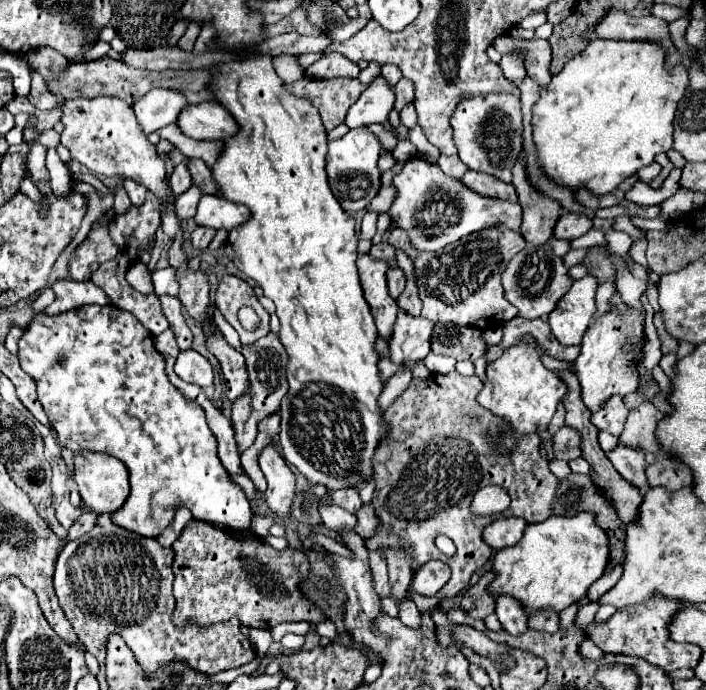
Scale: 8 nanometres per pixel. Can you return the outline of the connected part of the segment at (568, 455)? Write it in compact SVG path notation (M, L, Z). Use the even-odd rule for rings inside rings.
M562 427L554 435L554 457L564 461L572 461L580 457L580 435L574 429Z

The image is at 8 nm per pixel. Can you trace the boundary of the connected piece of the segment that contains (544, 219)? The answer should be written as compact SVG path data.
M522 161L514 165L514 187L518 191L520 205L524 209L524 221L520 227L520 235L526 239L530 245L544 245L552 237L552 229L560 217L562 207L540 195L528 181L526 181L526 171Z

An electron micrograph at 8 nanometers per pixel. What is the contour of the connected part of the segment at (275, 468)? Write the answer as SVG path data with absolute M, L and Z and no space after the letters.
M270 443L262 455L260 455L260 467L266 475L268 489L264 491L268 509L278 519L288 519L292 515L292 501L296 497L296 477L286 465L286 461L278 455L274 449L274 443Z

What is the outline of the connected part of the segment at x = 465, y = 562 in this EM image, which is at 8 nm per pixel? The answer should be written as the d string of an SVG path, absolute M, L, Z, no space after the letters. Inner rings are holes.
M458 371L448 375L432 373L428 379L412 381L400 399L384 413L384 421L390 425L392 433L376 447L372 457L376 481L372 505L378 527L376 533L364 541L366 549L378 553L382 553L384 547L408 549L412 557L412 577L416 569L430 559L442 559L452 569L450 583L434 597L408 591L420 611L430 611L442 599L458 595L468 585L472 573L492 555L492 549L482 541L482 529L490 521L470 519L470 499L480 487L506 487L512 505L504 515L522 517L528 523L542 523L550 517L552 493L556 491L558 479L550 473L548 461L540 457L540 437L528 435L518 441L516 437L514 441L504 441L506 445L512 445L512 455L496 455L486 443L488 427L476 427L476 417L480 423L492 417L492 413L476 401L480 389L482 381L476 375L464 377ZM438 533L444 533L454 541L456 553L452 557L438 553L434 545Z

